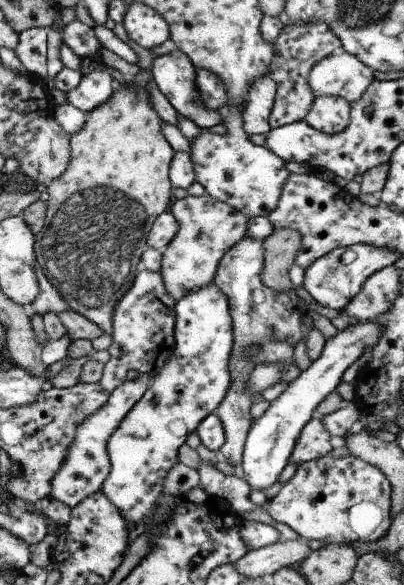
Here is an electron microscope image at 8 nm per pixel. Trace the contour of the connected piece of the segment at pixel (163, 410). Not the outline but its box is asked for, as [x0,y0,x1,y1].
[101,283,233,529]

